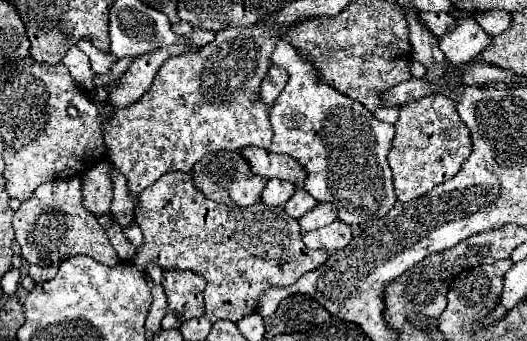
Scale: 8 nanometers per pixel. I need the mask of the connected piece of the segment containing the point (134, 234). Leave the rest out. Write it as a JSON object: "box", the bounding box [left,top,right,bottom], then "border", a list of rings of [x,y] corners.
{"box":[124,222,144,250],"border":[[[130,222],[126,228],[124,228],[124,236],[126,236],[126,240],[128,240],[130,244],[134,244],[134,246],[136,246],[136,250],[140,250],[140,246],[144,244],[140,228],[138,228],[136,224],[132,224],[132,222]]]}

